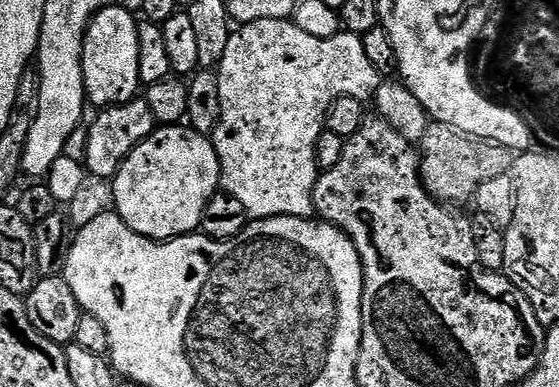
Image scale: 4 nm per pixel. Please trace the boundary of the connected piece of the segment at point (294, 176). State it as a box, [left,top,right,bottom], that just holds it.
[211,19,383,219]

